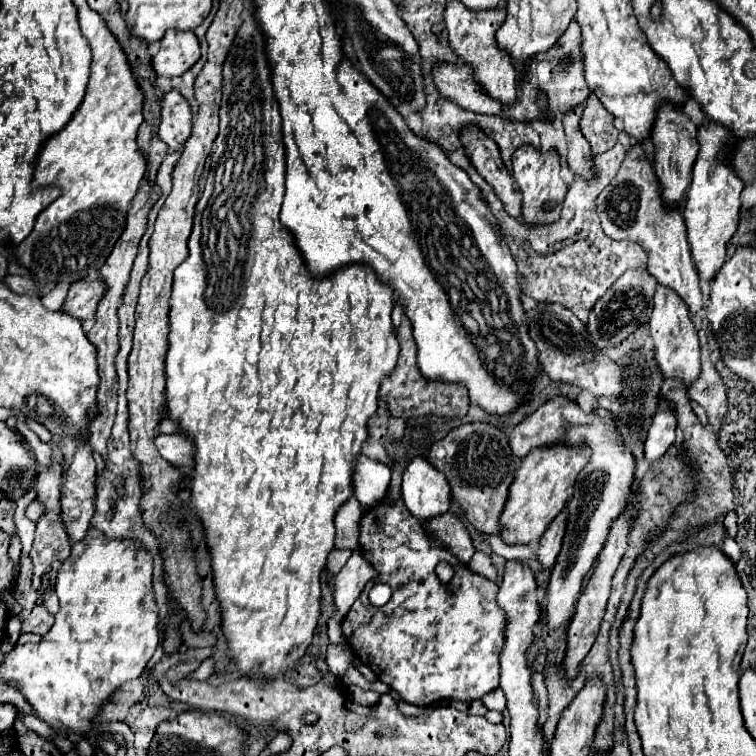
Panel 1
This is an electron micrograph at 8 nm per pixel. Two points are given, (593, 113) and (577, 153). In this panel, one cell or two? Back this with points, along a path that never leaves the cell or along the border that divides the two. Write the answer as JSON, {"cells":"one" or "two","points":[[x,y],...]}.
{"cells":"two","points":[[585,105],[582,119],[580,120],[580,128],[584,138],[590,143],[593,155]]}

